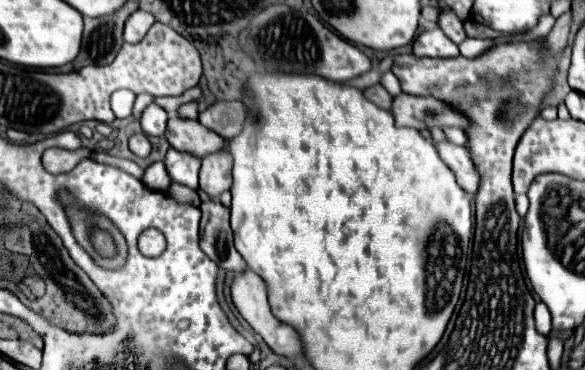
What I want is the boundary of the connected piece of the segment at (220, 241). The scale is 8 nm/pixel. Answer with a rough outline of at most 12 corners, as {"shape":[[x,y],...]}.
{"shape":[[202,202],[200,248],[224,270],[246,272],[232,242],[230,210]]}

